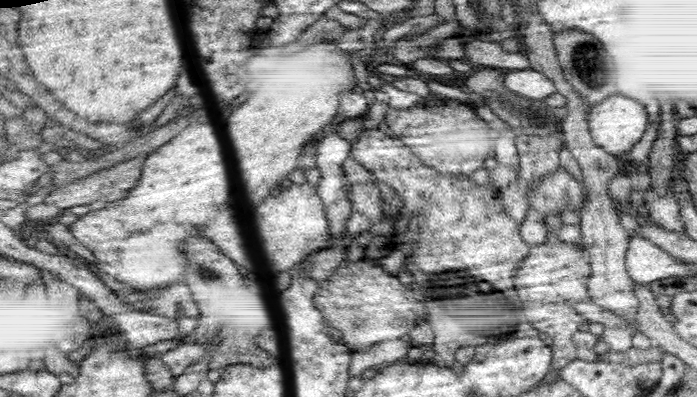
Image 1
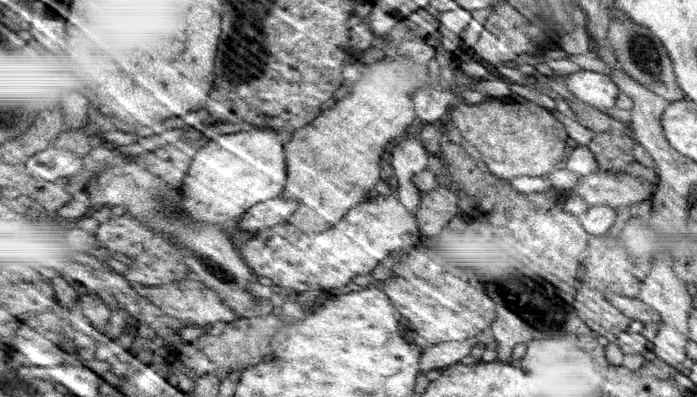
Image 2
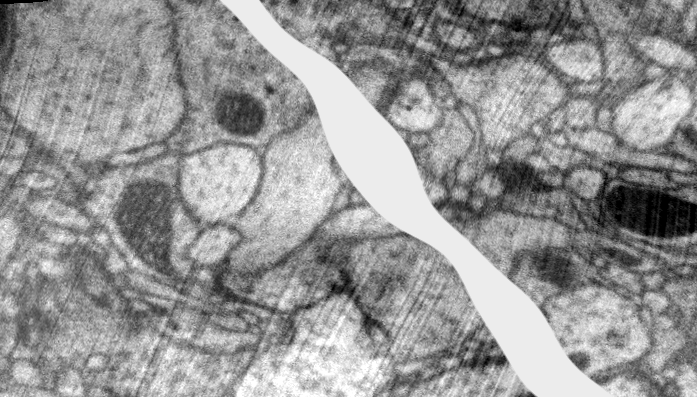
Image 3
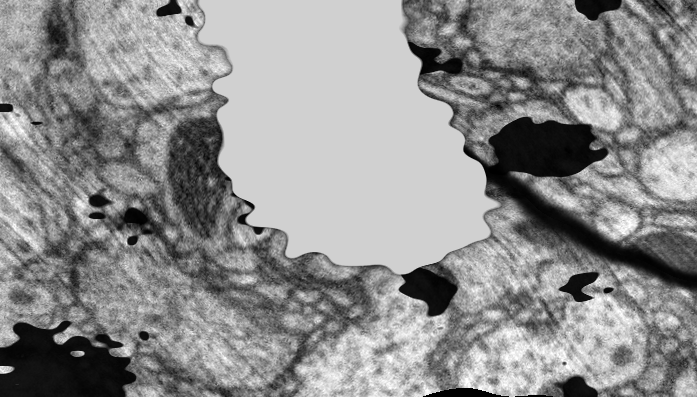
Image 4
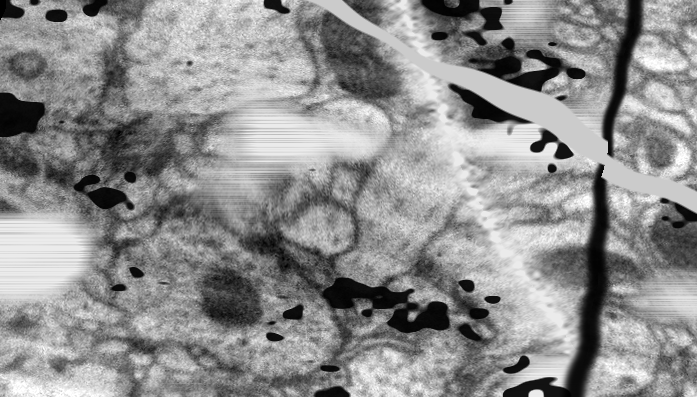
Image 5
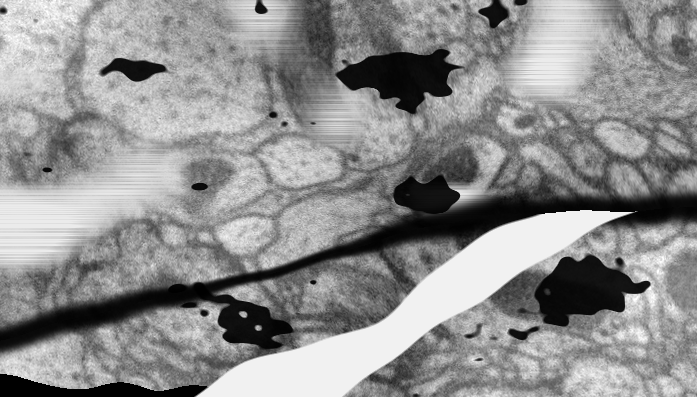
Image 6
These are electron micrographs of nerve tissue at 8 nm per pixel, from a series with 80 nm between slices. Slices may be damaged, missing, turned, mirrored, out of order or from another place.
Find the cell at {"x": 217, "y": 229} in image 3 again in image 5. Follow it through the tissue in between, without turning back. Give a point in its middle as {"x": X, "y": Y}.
{"x": 328, "y": 234}

